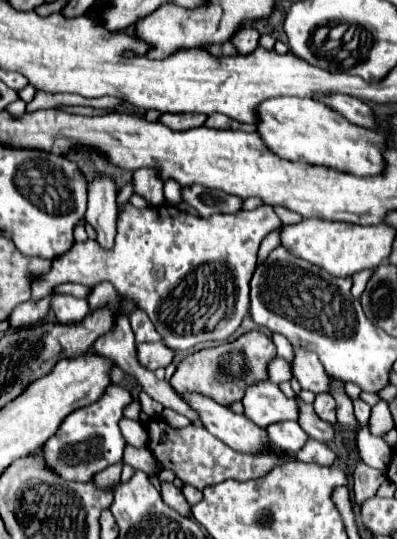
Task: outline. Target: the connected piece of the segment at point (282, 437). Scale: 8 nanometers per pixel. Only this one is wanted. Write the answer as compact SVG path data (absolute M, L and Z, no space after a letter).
M297 421L273 423L267 427L267 435L275 447L279 447L291 455L295 455L309 439L309 435L299 427Z

